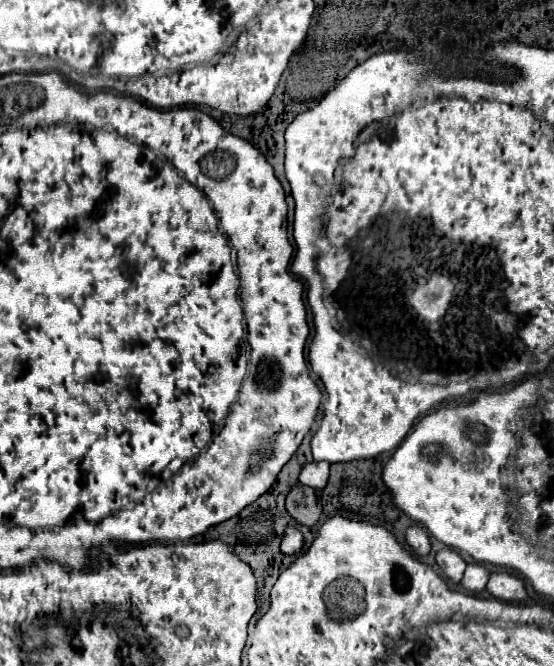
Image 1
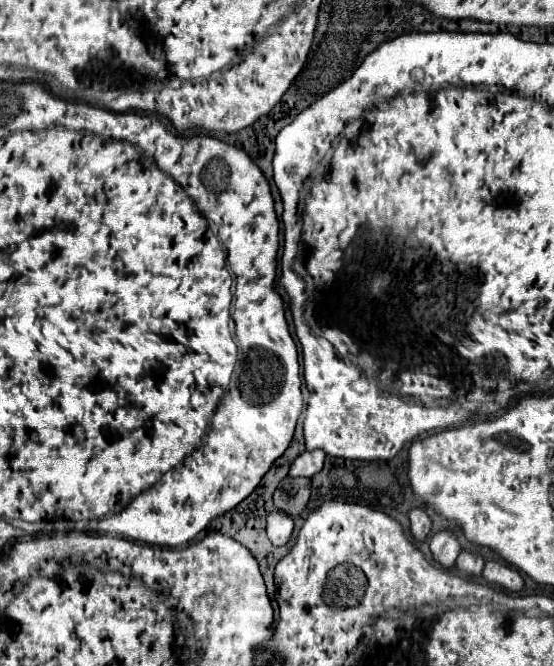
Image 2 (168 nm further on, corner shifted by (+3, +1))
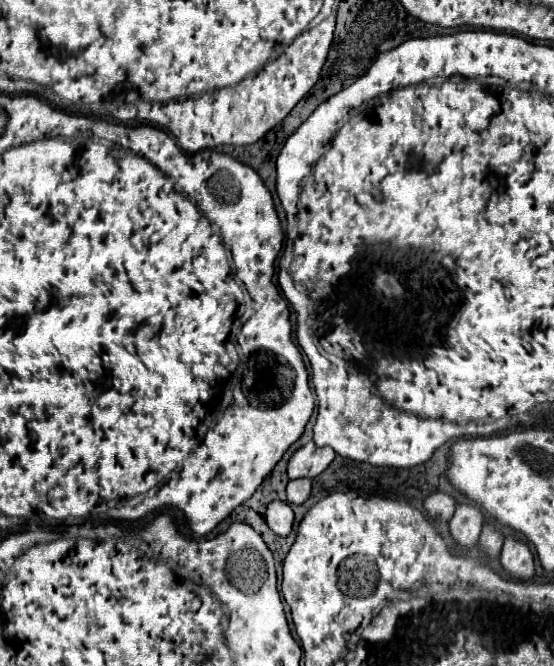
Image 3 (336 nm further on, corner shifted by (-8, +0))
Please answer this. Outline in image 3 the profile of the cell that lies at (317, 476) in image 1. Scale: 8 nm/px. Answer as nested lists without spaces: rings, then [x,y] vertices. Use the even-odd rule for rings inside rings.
[[[312,440],[298,448],[292,458],[288,460],[288,478],[314,478],[320,472],[328,468],[328,464],[334,460],[334,450],[324,446],[318,448]]]

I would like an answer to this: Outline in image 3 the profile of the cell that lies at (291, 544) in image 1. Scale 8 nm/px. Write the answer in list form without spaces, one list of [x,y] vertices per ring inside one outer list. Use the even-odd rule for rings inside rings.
[[[272,500],[266,508],[266,522],[270,526],[270,530],[278,536],[288,536],[292,530],[292,522],[294,522],[294,512],[286,502],[280,500]]]

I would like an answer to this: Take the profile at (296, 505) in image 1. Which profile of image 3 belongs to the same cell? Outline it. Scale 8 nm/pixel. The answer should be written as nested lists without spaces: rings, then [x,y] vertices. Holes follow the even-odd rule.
[[[298,478],[298,480],[290,480],[288,488],[286,488],[286,496],[290,504],[302,504],[308,496],[310,496],[310,488],[312,488],[312,480],[310,478]]]

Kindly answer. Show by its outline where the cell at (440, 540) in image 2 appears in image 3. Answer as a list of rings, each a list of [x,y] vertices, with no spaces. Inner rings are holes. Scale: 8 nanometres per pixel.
[[[458,504],[450,520],[450,534],[458,544],[472,546],[478,542],[482,524],[484,524],[484,514],[480,512],[480,508],[472,504]]]

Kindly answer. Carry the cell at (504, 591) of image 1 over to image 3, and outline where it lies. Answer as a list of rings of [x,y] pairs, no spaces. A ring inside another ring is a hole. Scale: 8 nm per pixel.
[[[508,536],[504,540],[502,552],[500,552],[500,562],[502,562],[504,570],[508,574],[512,574],[514,578],[530,580],[534,576],[534,556],[532,556],[530,548],[512,536]]]

